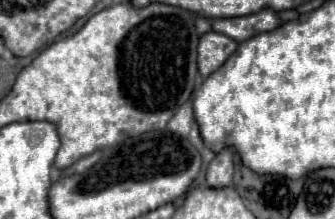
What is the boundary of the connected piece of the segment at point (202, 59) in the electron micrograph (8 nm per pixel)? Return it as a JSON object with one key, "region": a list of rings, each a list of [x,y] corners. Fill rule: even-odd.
{"region":[[[207,32],[199,38],[199,72],[203,78],[207,78],[211,72],[221,68],[221,64],[237,50],[237,42],[225,34],[219,32]]]}

